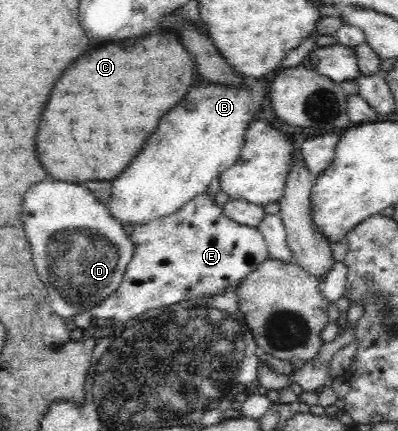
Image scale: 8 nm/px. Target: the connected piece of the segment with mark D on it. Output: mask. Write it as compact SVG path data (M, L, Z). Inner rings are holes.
M46 177L46 181L32 185L24 195L21 218L35 268L49 292L51 307L58 316L74 318L78 313L97 307L106 297L118 290L126 265L134 255L134 242L131 236L124 232L120 221L108 212L108 207L102 205L86 187Z

